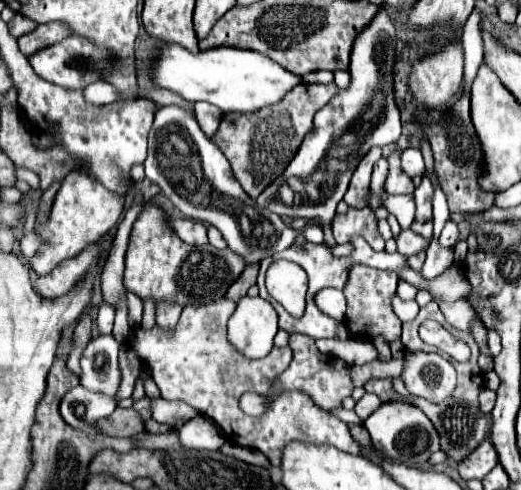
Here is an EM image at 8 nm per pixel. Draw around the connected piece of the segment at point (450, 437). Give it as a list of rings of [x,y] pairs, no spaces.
[[[470,347],[472,349],[472,355],[466,363],[458,363],[458,361],[452,361],[456,371],[458,371],[458,385],[456,385],[456,391],[452,393],[452,397],[448,397],[444,403],[440,405],[434,405],[426,399],[418,399],[414,397],[412,399],[412,405],[420,407],[428,417],[430,421],[434,423],[434,427],[438,429],[440,433],[440,445],[442,445],[442,451],[454,459],[456,463],[462,461],[470,451],[474,451],[488,435],[490,431],[490,419],[488,415],[484,415],[480,409],[478,409],[478,393],[482,391],[484,387],[484,375],[480,371],[480,367],[476,365],[478,361],[478,347]]]

